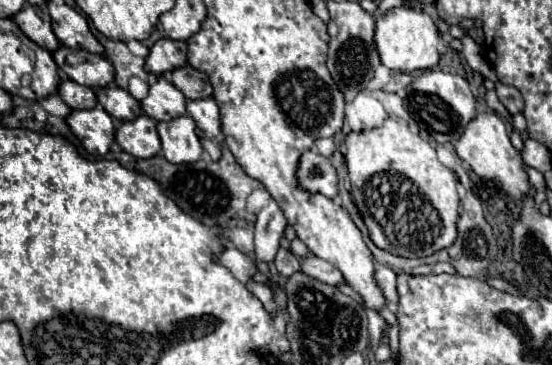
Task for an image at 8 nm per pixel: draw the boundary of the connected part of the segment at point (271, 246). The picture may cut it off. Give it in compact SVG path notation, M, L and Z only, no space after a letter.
M271 199L257 215L255 223L255 259L263 263L273 263L279 251L279 241L283 237L283 229L287 219L283 209Z

